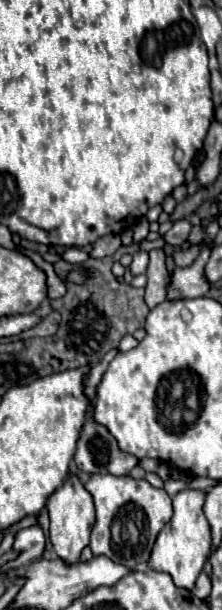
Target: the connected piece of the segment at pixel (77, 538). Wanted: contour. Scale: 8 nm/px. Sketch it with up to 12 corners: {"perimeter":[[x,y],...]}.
{"perimeter":[[76,474],[48,498],[50,542],[78,562],[94,502]]}

